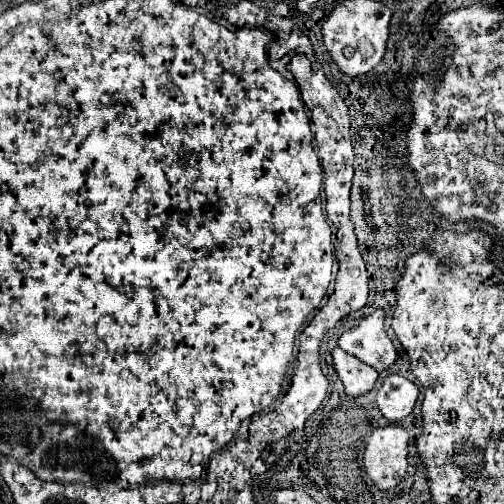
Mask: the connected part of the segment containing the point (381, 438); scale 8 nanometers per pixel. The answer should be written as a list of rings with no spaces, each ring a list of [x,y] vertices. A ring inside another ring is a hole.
[[[401,425],[375,429],[363,453],[365,473],[379,489],[393,489],[407,471],[409,435]]]

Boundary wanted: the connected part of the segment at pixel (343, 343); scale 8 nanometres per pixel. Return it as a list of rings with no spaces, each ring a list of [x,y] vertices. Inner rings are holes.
[[[377,309],[373,315],[361,319],[357,327],[339,337],[339,347],[363,363],[375,367],[379,373],[389,369],[397,361],[397,349],[385,333],[383,309]]]

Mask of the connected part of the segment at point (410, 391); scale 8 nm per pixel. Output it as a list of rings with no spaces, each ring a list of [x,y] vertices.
[[[389,375],[377,393],[377,407],[385,419],[397,423],[413,411],[417,397],[419,387],[413,381],[401,375]]]

